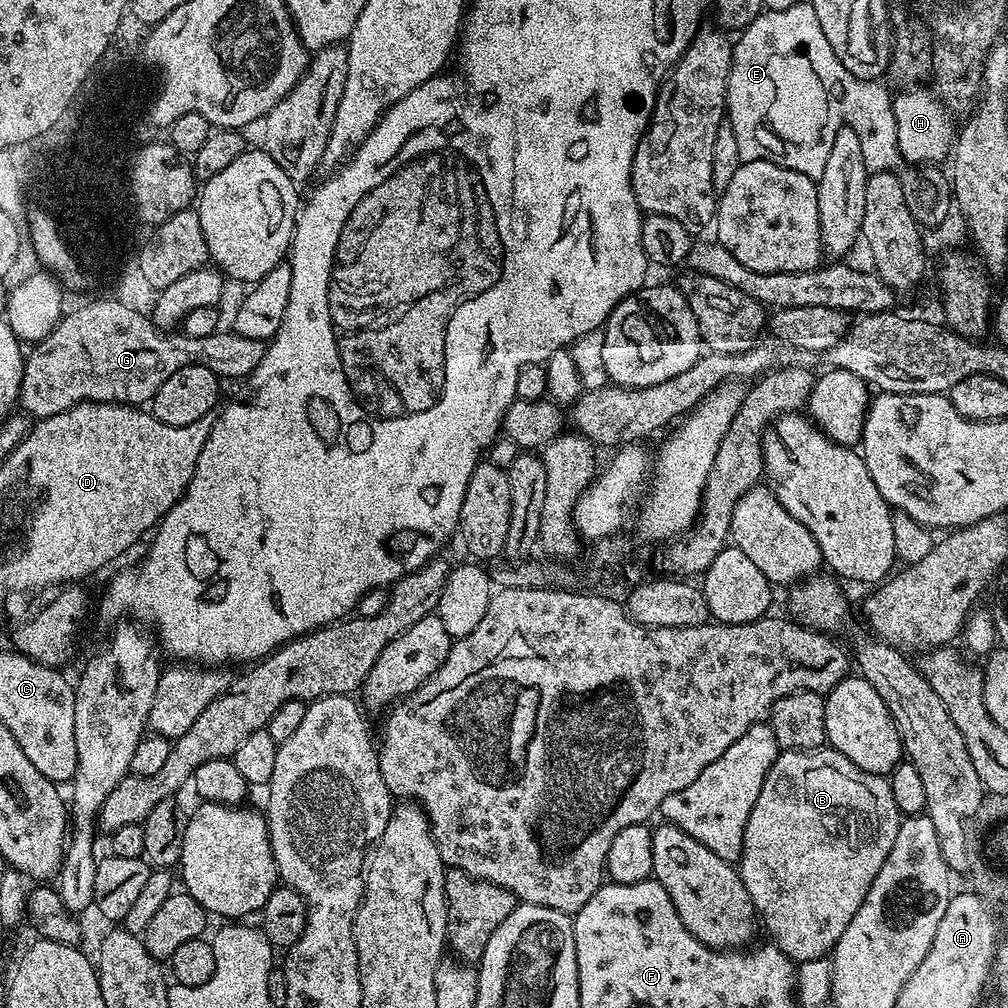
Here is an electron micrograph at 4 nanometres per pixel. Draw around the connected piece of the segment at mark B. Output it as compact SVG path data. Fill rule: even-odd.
M831 746L812 748L808 752L781 751L762 782L762 790L758 790L758 802L754 802L754 810L750 810L748 815L742 854L738 861L738 871L746 886L746 894L750 894L750 902L756 907L763 931L765 928L772 935L769 936L771 943L777 944L793 962L825 959L836 947L838 938L842 938L846 926L850 926L850 918L858 914L858 906L862 906L874 878L878 878L878 870L882 870L882 862L886 862L886 854L890 854L890 846L894 846L894 838L898 838L901 819L902 814L894 802L888 780L869 772L860 772L858 766L846 758L846 754Z

